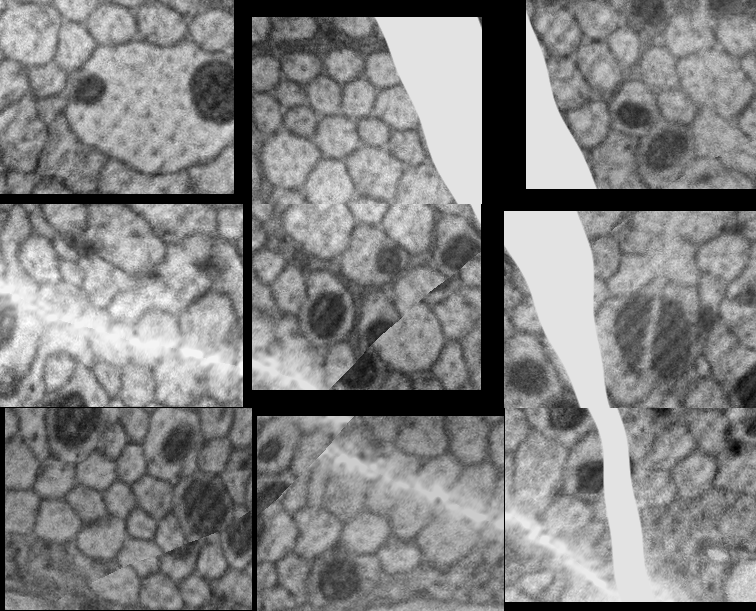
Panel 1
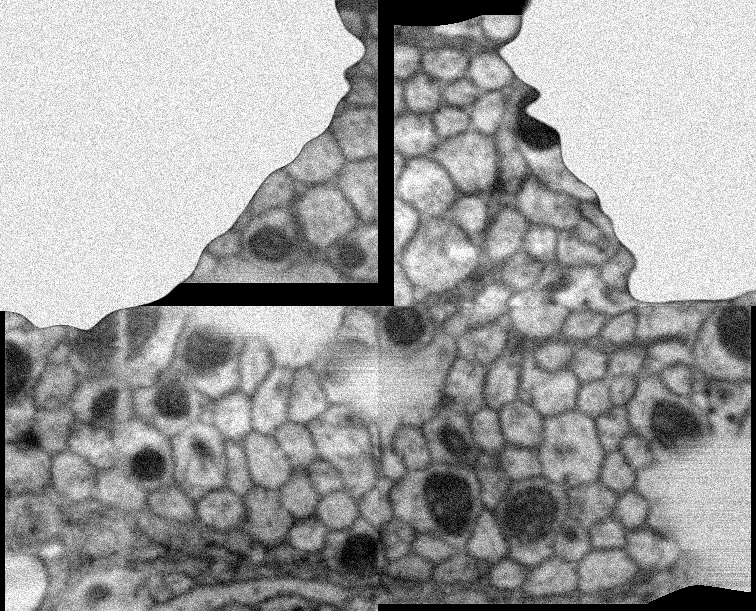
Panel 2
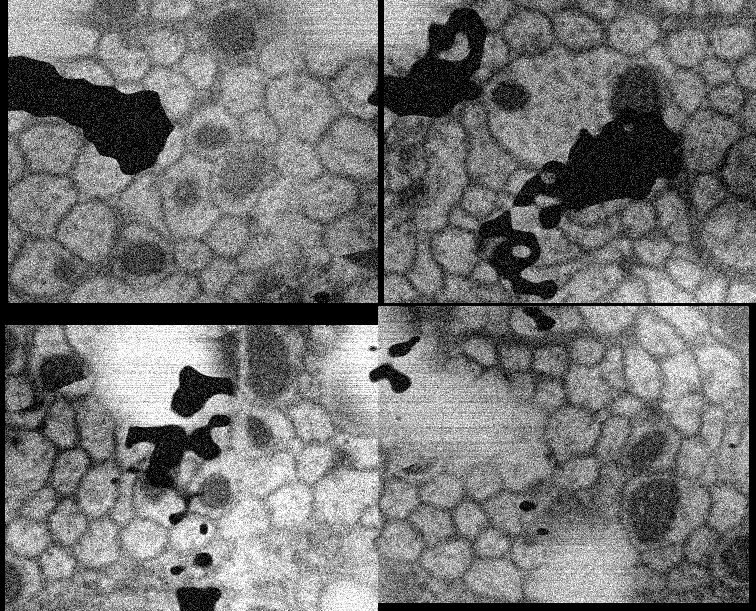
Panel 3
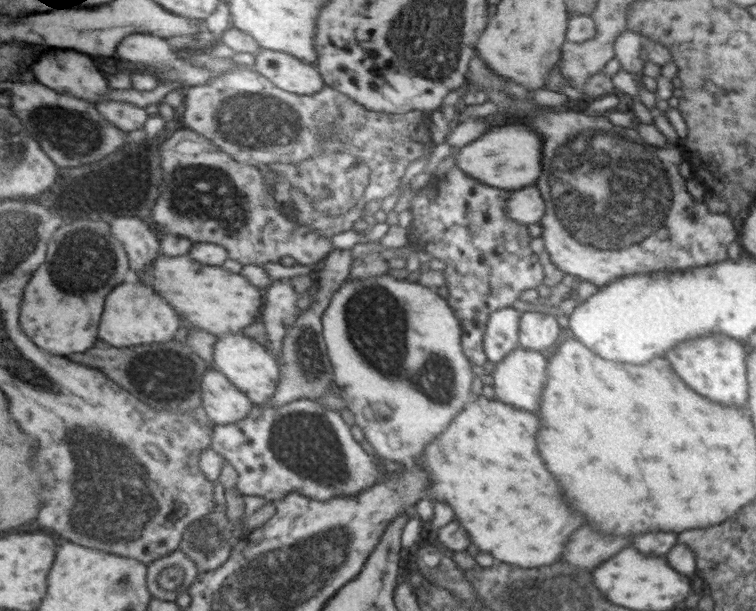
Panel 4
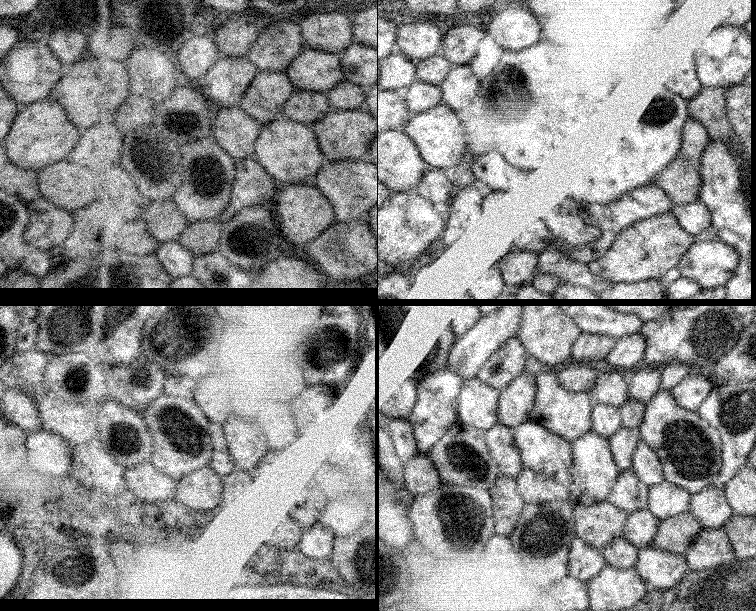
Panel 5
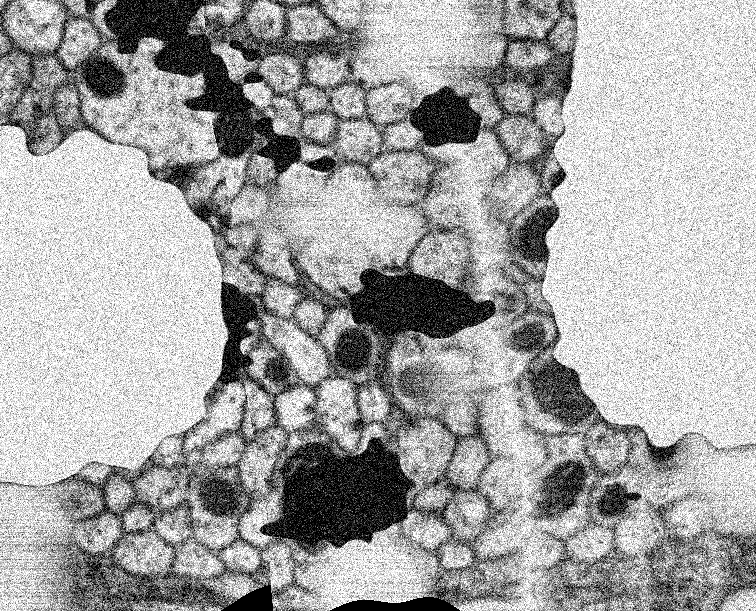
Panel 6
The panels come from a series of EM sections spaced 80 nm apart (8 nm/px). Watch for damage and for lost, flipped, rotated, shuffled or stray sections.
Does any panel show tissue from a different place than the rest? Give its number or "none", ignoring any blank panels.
4

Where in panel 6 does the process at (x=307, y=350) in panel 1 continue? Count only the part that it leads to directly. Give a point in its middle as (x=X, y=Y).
(x=335, y=412)

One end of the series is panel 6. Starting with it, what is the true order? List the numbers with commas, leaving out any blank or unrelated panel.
6, 5, 3, 2, 1

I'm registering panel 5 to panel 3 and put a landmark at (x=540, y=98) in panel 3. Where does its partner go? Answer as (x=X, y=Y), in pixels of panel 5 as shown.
(x=604, y=90)

